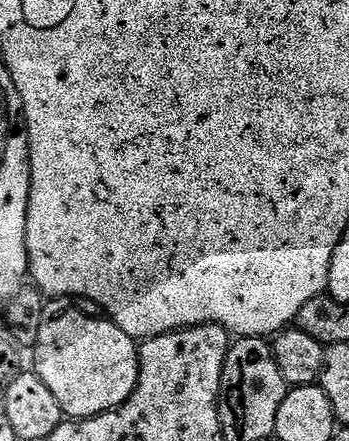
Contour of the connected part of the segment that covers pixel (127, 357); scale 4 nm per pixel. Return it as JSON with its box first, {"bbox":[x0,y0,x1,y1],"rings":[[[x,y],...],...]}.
{"bbox":[32,304,139,419],"rings":[[[53,304],[44,311],[42,323],[35,337],[37,347],[33,350],[32,369],[51,388],[55,400],[59,400],[59,408],[66,419],[94,418],[103,412],[122,406],[135,392],[139,380],[139,357],[138,343],[123,328],[119,328],[114,322],[104,316],[88,318],[81,310],[76,310],[73,304]]]}

